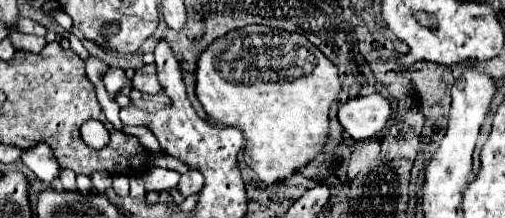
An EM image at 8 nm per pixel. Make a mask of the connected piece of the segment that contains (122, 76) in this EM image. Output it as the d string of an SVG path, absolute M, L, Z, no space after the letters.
M108 69L106 75L104 75L104 85L108 89L108 93L112 95L118 95L122 87L126 87L130 81L126 77L126 73L122 69Z

